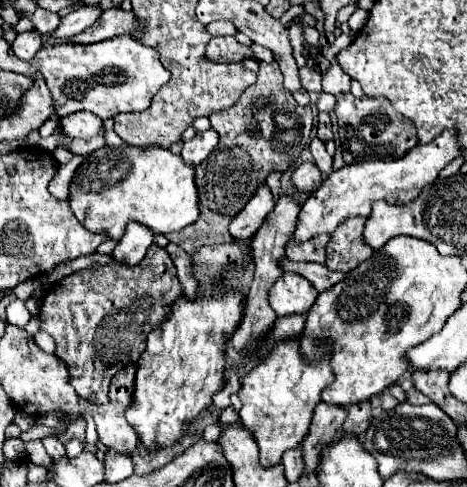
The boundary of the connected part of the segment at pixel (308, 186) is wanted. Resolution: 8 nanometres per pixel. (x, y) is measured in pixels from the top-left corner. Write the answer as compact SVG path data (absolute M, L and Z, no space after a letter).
M311 162L301 164L293 172L293 184L297 186L297 190L301 190L305 194L311 192L311 190L315 190L315 188L319 188L321 180L323 180L323 176L321 176L319 168L315 168L315 164L311 164Z

